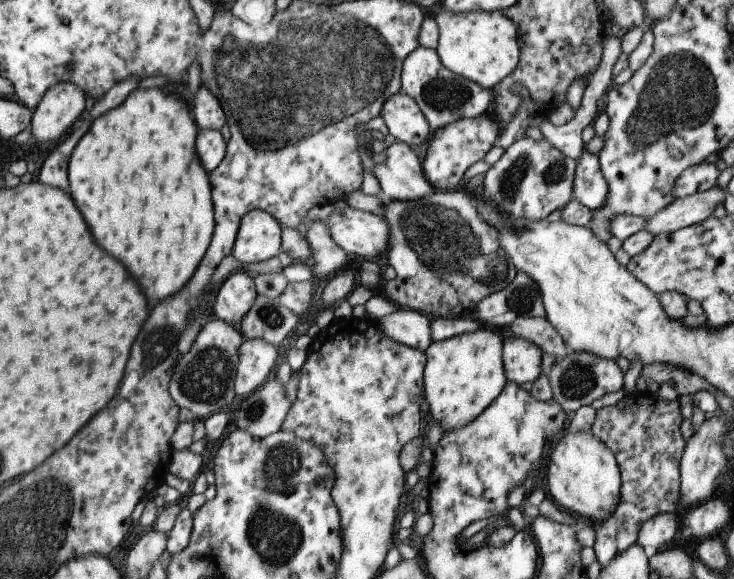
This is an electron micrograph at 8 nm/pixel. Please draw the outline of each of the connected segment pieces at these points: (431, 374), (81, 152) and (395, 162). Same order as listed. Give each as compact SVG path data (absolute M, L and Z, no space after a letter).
M484 328L478 332L433 341L425 350L424 396L432 418L443 429L443 434L474 422L506 386L509 380L502 360L503 339L500 331Z
M158 88L152 90L136 90L132 92L126 102L112 110L106 118L100 118L92 124L92 128L80 138L80 142L76 144L72 158L70 158L70 166L68 166L68 180L70 180L70 194L76 202L76 208L82 212L96 244L100 248L104 248L108 254L112 254L116 260L120 260L124 264L124 268L136 278L136 282L140 284L144 296L150 302L160 302L172 294L176 294L178 290L182 290L186 286L186 282L192 278L192 274L196 272L200 260L204 258L210 240L212 240L212 230L214 230L214 210L212 210L212 198L210 198L210 182L208 182L208 174L204 172L204 168L198 162L196 150L194 150L194 138L196 138L196 128L194 128L194 120L186 108L184 102L176 100L174 96L164 94Z
M396 141L391 146L387 146L385 150L386 160L382 164L376 164L373 173L381 186L380 195L384 200L416 200L416 198L426 198L434 194L435 189L424 174L421 165L422 155L417 149L408 146L405 142Z

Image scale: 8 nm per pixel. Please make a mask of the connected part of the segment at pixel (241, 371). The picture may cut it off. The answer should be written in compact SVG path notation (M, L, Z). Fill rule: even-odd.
M244 339L239 348L239 359L234 380L235 394L249 397L262 388L278 360L278 350L265 340Z

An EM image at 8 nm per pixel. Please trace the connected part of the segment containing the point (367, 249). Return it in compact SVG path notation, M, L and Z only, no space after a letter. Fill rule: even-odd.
M352 207L334 210L327 219L330 236L346 254L360 258L388 258L390 228L382 215Z

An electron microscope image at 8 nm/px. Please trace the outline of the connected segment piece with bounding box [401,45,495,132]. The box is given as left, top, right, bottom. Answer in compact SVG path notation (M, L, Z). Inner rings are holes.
M422 45L413 50L402 63L401 91L416 100L432 132L456 120L476 118L485 114L491 110L495 102L492 88L482 88L476 82L466 80L464 76L459 77L442 64L437 49Z

